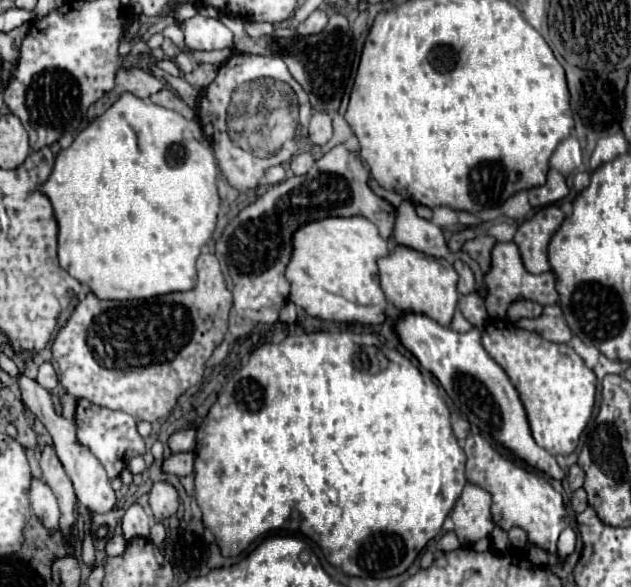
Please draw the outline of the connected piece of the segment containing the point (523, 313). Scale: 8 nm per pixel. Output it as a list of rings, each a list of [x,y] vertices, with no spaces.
[[[522,299],[522,301],[516,301],[516,303],[510,305],[510,309],[508,309],[508,319],[510,319],[510,321],[518,321],[518,319],[522,319],[522,317],[536,319],[536,317],[542,315],[542,309],[544,309],[542,305]]]

